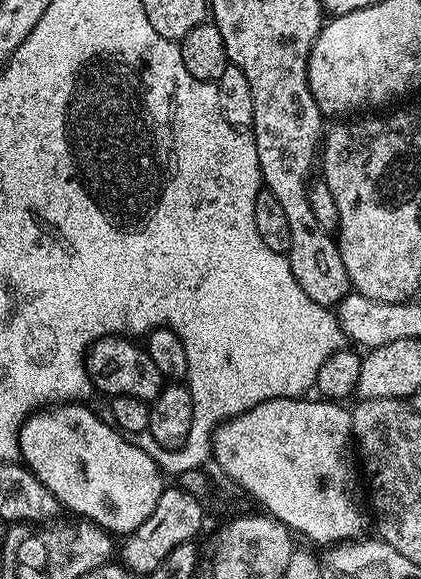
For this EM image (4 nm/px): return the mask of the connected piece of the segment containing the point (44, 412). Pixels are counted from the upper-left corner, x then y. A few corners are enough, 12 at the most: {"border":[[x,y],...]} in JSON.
{"border":[[85,402],[26,416],[20,459],[110,534],[151,518],[166,477]]}

